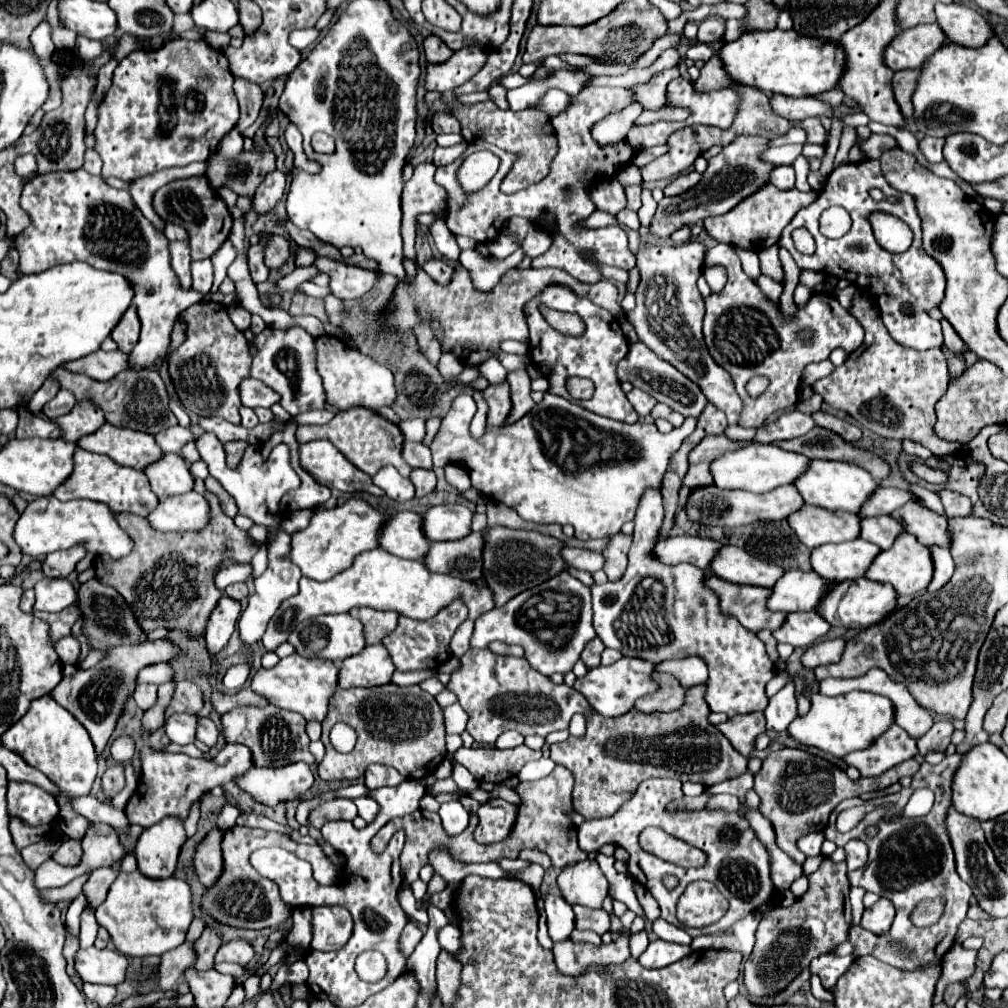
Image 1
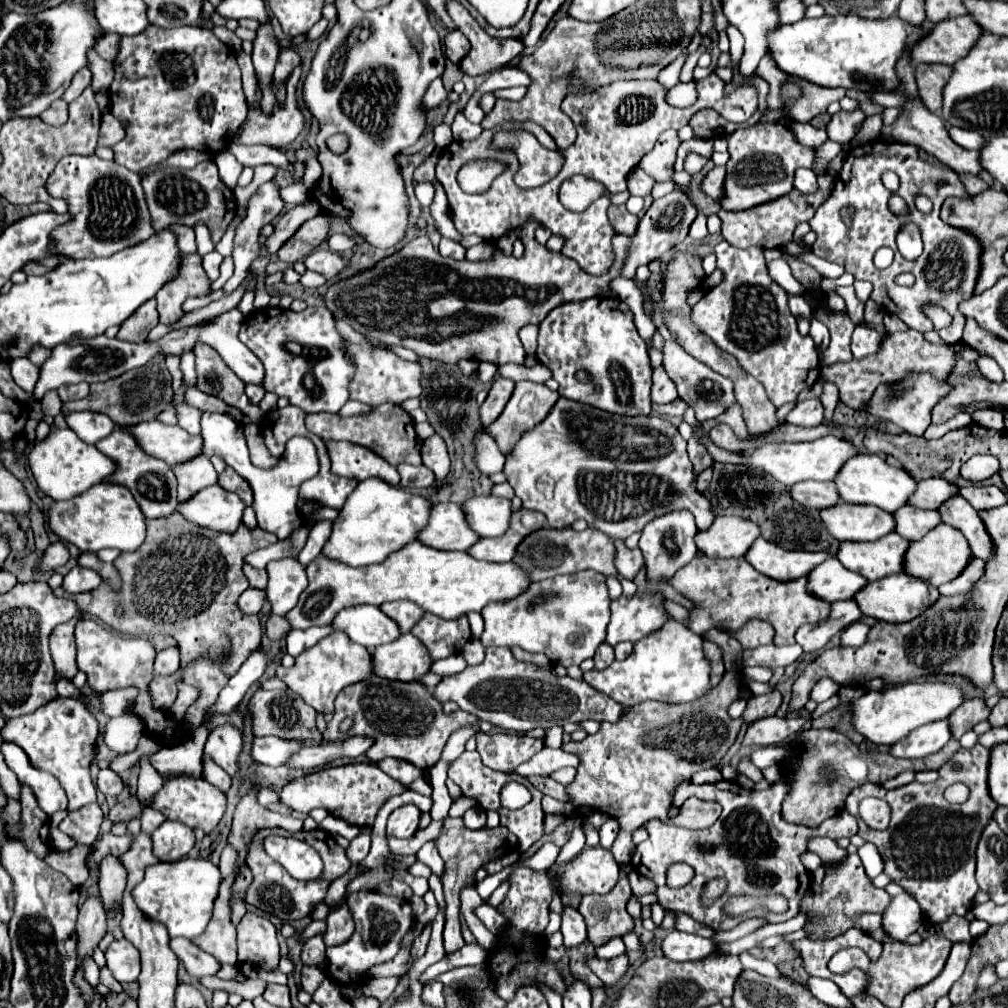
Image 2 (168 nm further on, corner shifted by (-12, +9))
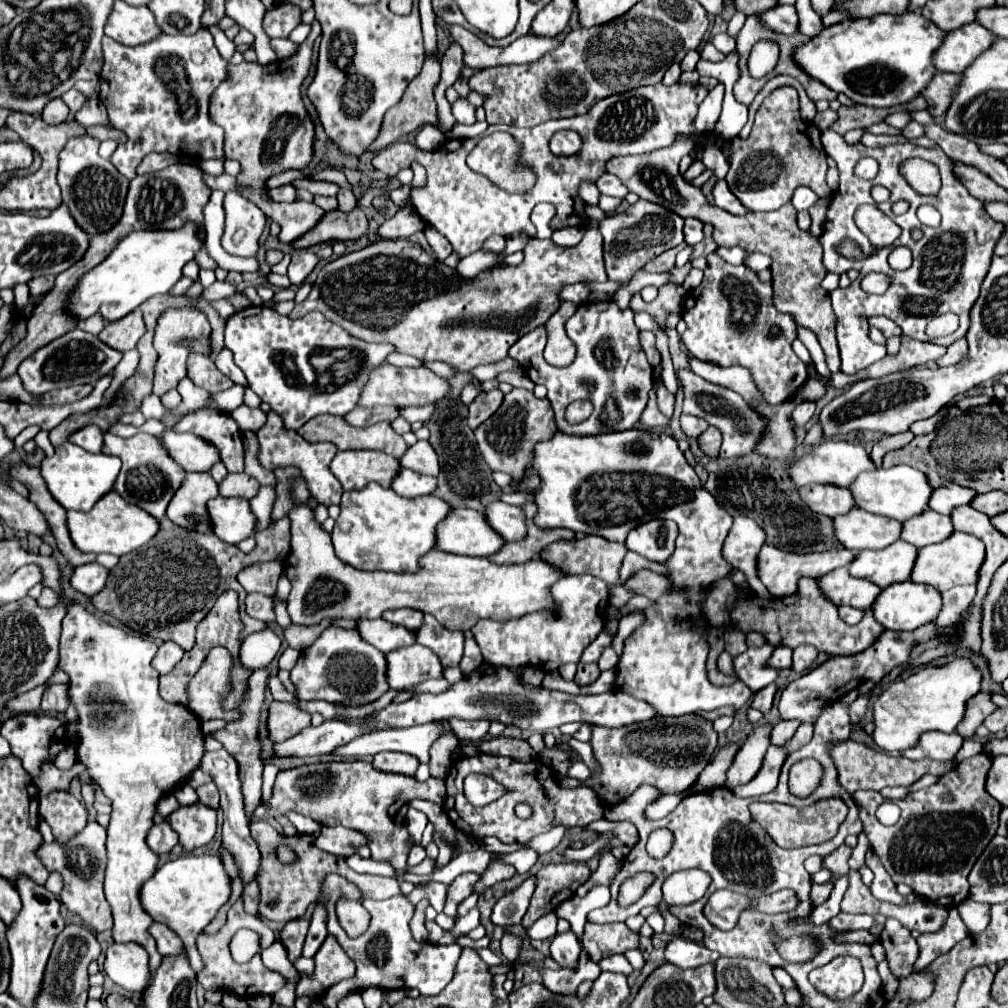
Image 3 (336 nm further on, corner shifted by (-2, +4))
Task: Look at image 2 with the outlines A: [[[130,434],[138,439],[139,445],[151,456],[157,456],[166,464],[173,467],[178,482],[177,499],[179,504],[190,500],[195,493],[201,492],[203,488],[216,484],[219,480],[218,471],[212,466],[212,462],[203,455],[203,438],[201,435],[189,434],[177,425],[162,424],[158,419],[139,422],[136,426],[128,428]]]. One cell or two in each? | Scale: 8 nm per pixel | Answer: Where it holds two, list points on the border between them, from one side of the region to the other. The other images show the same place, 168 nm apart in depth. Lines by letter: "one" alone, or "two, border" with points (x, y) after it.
A: two, border (202, 455), (195, 456), (187, 462), (178, 463), (173, 467)

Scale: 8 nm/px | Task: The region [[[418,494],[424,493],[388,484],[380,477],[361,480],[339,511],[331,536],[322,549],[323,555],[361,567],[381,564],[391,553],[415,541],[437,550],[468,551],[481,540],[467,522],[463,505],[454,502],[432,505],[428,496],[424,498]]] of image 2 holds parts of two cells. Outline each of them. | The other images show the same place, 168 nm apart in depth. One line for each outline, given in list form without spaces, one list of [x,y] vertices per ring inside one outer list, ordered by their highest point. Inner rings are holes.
[[[380,477],[361,480],[339,511],[331,536],[322,549],[323,555],[349,566],[368,566],[381,564],[391,553],[418,541],[433,507],[428,496],[418,494],[424,493],[388,484]]]
[[[447,502],[434,504],[428,524],[418,541],[437,550],[468,551],[481,537],[467,522],[463,505]]]

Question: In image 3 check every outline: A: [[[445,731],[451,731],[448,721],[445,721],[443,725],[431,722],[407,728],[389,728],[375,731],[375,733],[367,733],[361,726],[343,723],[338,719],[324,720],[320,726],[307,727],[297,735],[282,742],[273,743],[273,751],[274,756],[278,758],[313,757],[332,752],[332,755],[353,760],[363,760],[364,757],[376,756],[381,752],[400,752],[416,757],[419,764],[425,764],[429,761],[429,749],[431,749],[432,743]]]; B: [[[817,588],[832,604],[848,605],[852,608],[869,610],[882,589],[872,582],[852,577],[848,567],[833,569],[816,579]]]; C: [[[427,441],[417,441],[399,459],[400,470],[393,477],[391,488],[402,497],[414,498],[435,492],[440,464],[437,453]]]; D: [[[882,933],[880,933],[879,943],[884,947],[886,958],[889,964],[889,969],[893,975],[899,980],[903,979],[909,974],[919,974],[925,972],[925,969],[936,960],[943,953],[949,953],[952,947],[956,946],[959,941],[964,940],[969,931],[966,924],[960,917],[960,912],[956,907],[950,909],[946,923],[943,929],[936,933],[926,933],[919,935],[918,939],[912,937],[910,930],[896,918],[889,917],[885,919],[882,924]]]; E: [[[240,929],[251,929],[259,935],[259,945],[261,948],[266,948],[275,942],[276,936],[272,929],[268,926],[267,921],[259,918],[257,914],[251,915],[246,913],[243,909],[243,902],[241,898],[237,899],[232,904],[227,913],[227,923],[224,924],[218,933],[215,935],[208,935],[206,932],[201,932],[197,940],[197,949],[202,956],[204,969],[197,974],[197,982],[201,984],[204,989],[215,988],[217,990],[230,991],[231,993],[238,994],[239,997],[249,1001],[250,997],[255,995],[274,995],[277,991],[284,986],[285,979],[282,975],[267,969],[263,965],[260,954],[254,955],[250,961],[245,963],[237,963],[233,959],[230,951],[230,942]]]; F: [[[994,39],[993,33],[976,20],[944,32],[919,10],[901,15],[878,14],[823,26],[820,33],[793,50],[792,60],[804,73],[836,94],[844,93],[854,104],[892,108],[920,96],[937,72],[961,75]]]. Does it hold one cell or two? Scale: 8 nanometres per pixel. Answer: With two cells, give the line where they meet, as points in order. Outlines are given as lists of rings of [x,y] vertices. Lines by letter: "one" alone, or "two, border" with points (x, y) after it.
A: two, border (366, 732), (351, 738), (330, 751)
B: one
C: two, border (401, 468), (410, 468), (416, 472), (437, 477)
D: two, border (917, 939), (918, 953), (910, 969), (911, 973)
E: one
F: two, border (946, 32), (939, 45), (931, 54), (931, 64), (937, 71)

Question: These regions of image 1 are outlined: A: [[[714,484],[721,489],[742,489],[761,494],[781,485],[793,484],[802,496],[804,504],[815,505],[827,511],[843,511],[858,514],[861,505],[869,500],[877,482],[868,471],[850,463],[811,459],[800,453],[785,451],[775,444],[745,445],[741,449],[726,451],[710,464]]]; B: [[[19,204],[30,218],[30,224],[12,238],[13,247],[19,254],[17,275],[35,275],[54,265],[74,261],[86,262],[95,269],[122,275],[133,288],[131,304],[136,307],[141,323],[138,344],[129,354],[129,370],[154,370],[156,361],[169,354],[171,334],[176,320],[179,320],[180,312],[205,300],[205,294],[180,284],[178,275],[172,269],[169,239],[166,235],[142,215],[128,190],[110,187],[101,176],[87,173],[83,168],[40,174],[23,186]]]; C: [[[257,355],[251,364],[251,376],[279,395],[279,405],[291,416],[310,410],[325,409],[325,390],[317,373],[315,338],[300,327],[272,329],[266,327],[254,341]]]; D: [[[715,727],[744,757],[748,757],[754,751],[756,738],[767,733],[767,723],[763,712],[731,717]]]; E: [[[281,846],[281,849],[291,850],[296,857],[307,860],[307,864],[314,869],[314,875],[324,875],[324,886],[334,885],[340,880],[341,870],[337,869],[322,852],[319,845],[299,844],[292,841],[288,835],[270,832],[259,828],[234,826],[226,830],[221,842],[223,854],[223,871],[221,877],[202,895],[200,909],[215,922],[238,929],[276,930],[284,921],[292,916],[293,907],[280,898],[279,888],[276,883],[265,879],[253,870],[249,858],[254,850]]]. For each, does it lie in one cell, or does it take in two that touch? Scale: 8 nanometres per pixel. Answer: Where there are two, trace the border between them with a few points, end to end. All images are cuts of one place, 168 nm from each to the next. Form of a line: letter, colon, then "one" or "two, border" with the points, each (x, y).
A: two, border (811, 459), (808, 466), (793, 484)
B: one
C: one
D: one
E: one

